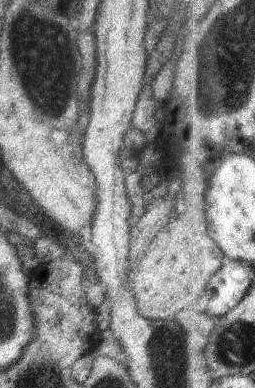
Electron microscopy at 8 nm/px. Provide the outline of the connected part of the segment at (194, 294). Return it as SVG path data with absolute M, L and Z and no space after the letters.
M192 208L189 213L183 214L181 217L174 218L172 222L169 222L168 225L162 229L154 240L150 242L149 249L146 251L146 256L137 261L135 273L133 274L133 295L135 296L135 302L138 306L138 312L144 316L144 318L150 318L150 320L174 320L174 316L180 312L180 310L184 310L186 306L192 306L192 300L198 300L198 306L200 306L200 300L202 300L202 296L204 296L204 292L206 292L206 288L208 288L208 284L210 284L210 280L212 280L212 276L224 266L224 252L222 252L222 248L216 244L216 240L210 236L210 226L209 220L206 222L206 218L208 218L206 212L201 210L198 212L197 208Z

